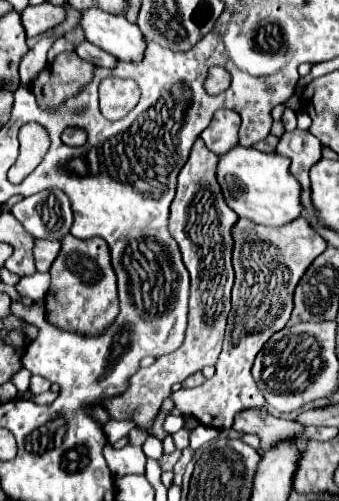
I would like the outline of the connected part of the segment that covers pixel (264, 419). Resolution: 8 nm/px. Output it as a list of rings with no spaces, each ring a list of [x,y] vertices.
[[[244,409],[234,417],[232,429],[240,433],[256,433],[262,439],[262,447],[268,447],[268,443],[280,439],[280,435],[296,435],[300,425],[296,421],[276,419],[267,409]]]

